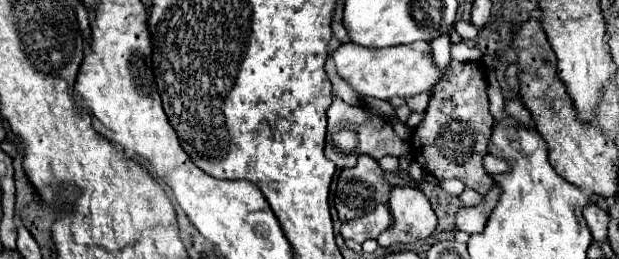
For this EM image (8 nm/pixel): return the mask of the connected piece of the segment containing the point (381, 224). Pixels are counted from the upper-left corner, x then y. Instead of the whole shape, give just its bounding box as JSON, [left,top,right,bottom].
[341,204,390,241]

